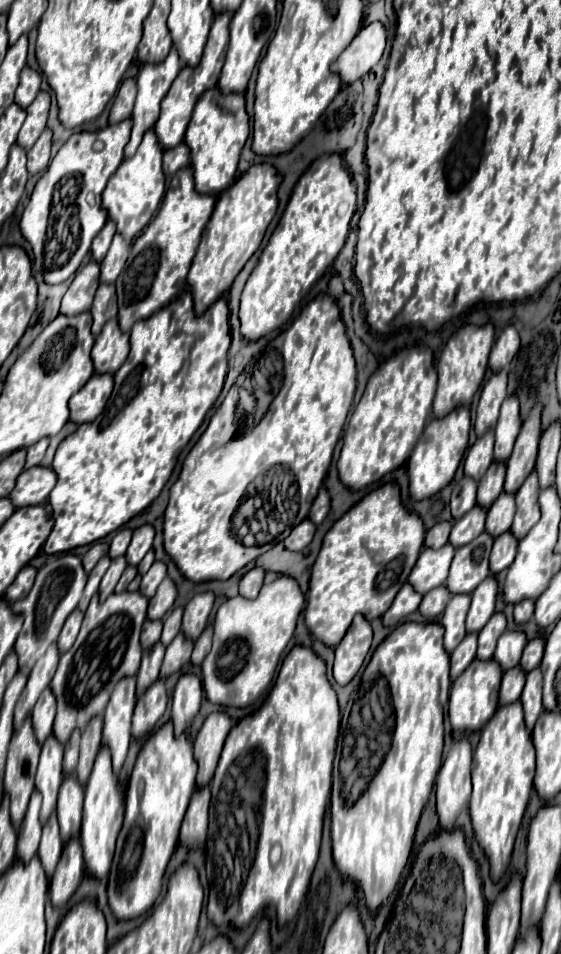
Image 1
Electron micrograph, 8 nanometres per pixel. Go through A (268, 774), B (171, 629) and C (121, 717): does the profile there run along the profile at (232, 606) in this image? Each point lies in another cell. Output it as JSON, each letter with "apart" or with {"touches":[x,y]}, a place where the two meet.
{"A":{"touches":[269,690]},"B":"apart","C":"apart"}

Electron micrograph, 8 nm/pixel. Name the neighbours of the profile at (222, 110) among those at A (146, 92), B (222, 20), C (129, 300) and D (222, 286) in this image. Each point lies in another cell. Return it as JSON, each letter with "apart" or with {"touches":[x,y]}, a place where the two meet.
{"A":"apart","B":{"touches":[192,112]},"C":{"touches":[194,185]},"D":{"touches":[229,186]}}

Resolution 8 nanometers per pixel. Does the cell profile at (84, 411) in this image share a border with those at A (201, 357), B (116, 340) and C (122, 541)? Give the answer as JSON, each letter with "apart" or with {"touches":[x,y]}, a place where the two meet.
{"A":{"touches":[104,405]},"B":{"touches":[104,373]},"C":"apart"}

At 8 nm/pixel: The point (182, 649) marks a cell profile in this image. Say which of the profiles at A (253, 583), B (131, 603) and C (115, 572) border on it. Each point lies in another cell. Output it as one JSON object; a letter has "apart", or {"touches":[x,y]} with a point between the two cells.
{"A":"apart","B":"apart","C":"apart"}

